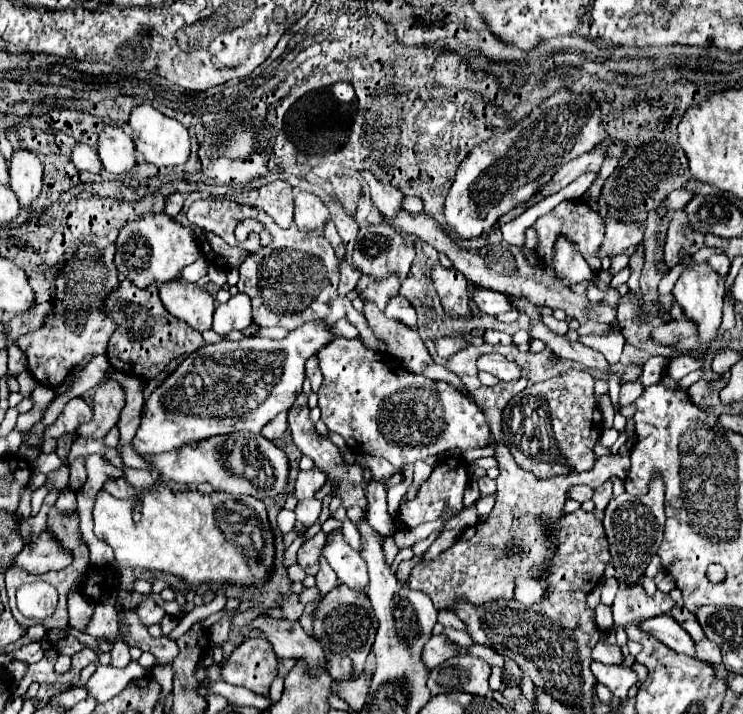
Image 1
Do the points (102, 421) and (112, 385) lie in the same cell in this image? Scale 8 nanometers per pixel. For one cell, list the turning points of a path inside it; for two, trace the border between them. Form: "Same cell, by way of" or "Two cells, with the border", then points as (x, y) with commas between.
Same cell, by way of (105, 408)

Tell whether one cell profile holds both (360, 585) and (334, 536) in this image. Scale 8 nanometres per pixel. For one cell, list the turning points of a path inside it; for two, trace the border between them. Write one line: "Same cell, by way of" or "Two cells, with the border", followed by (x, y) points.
Same cell, by way of (339, 563)

